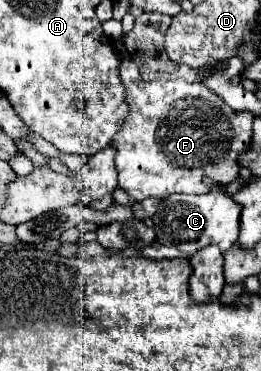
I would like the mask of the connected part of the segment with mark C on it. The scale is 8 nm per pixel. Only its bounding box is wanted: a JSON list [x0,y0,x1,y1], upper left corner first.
[153,188,241,256]

